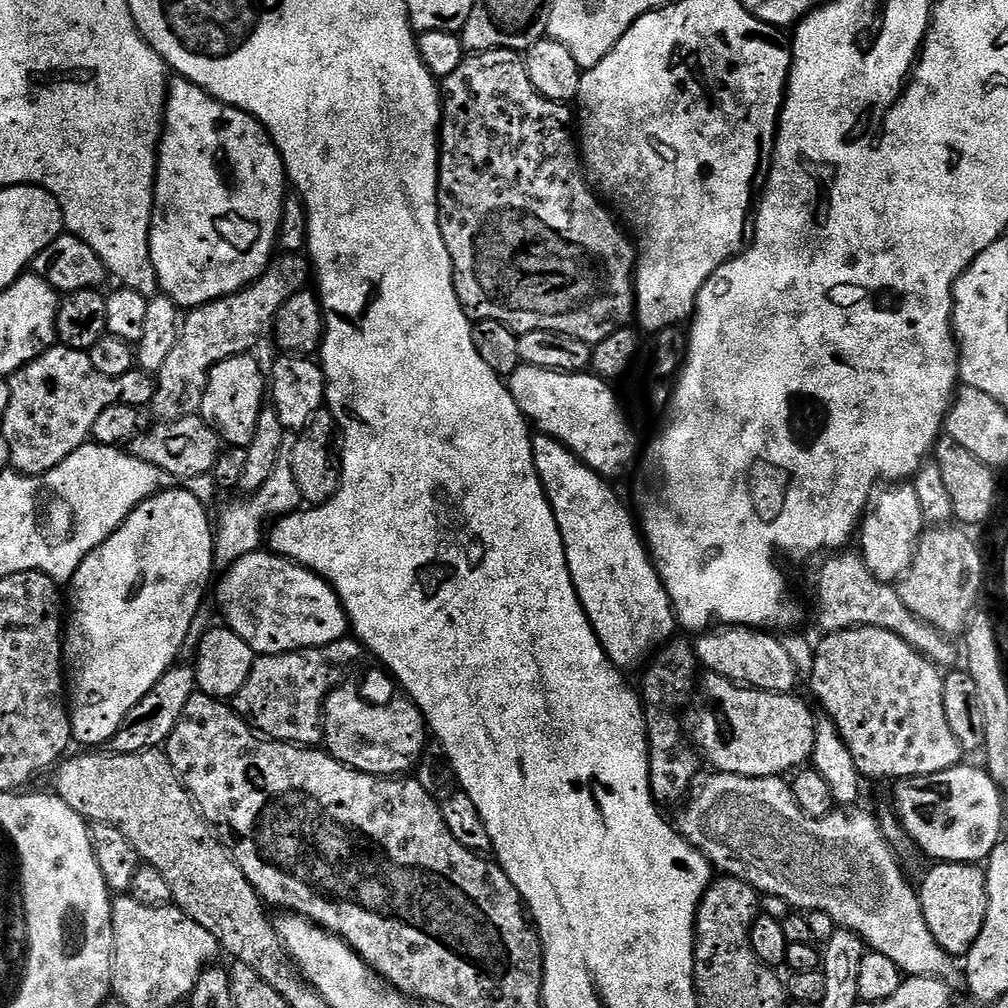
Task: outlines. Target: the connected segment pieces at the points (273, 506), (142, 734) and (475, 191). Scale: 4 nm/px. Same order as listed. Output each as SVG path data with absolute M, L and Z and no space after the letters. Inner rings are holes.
M285 431L282 450L279 451L278 464L274 473L252 495L240 498L228 505L217 518L214 528L213 567L220 572L228 569L238 558L261 549L266 538L268 523L281 516L297 511L302 505L301 491L294 479L293 452L297 446L298 434Z
M173 666L166 674L162 674L150 694L146 694L146 698L142 698L142 702L138 702L138 706L134 706L130 714L126 714L116 737L110 741L112 752L145 752L148 748L159 749L167 745L174 726L178 726L178 718L182 718L182 710L186 710L186 702L190 702L190 698L198 690L195 667L180 667Z
M495 48L489 52L474 52L465 55L462 66L458 66L458 70L454 70L454 74L447 76L440 84L440 94L442 97L440 181L436 191L436 201L440 204L442 238L446 242L446 250L450 250L452 259L454 286L464 311L470 314L473 321L502 322L517 334L534 330L554 330L562 334L577 336L582 342L593 346L602 342L602 338L610 338L614 330L625 327L633 319L636 311L636 258L638 253L629 233L623 227L620 229L616 225L617 217L601 203L597 193L593 191L586 179L578 147L578 136L574 131L573 109L571 112L568 109L571 107L559 100L542 98L542 94L534 90L534 82L530 82L530 74L526 74L523 55L510 48Z

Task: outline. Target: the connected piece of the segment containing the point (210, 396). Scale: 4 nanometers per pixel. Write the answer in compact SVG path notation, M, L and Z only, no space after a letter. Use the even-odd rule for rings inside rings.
M252 354L231 356L214 365L199 411L221 441L234 448L247 448L258 426L258 414L266 407L266 372L254 357Z

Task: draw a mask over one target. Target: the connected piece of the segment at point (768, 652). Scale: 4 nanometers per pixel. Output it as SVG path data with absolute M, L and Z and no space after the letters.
M728 626L723 630L708 630L694 640L696 658L708 667L709 673L725 676L726 679L749 688L760 688L763 692L791 693L798 679L794 658L786 654L783 639L768 630L757 630L743 626Z

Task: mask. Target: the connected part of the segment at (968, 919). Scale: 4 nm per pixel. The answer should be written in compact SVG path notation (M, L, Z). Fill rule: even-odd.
M936 862L933 868L924 876L924 881L918 884L918 895L922 914L926 918L926 926L930 934L953 958L964 958L978 934L982 931L987 914L987 878L985 869L976 864L949 864Z

